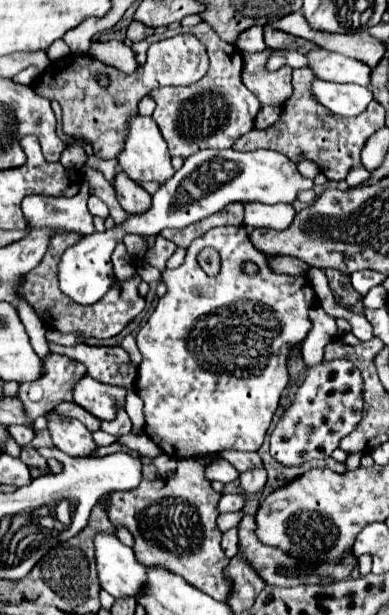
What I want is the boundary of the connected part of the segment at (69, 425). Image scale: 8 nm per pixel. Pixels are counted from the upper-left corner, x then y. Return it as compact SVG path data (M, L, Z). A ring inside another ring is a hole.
M56 412L46 414L48 420L48 432L52 436L52 442L56 448L70 456L90 456L90 452L96 448L92 434L80 420L76 418L62 418Z

